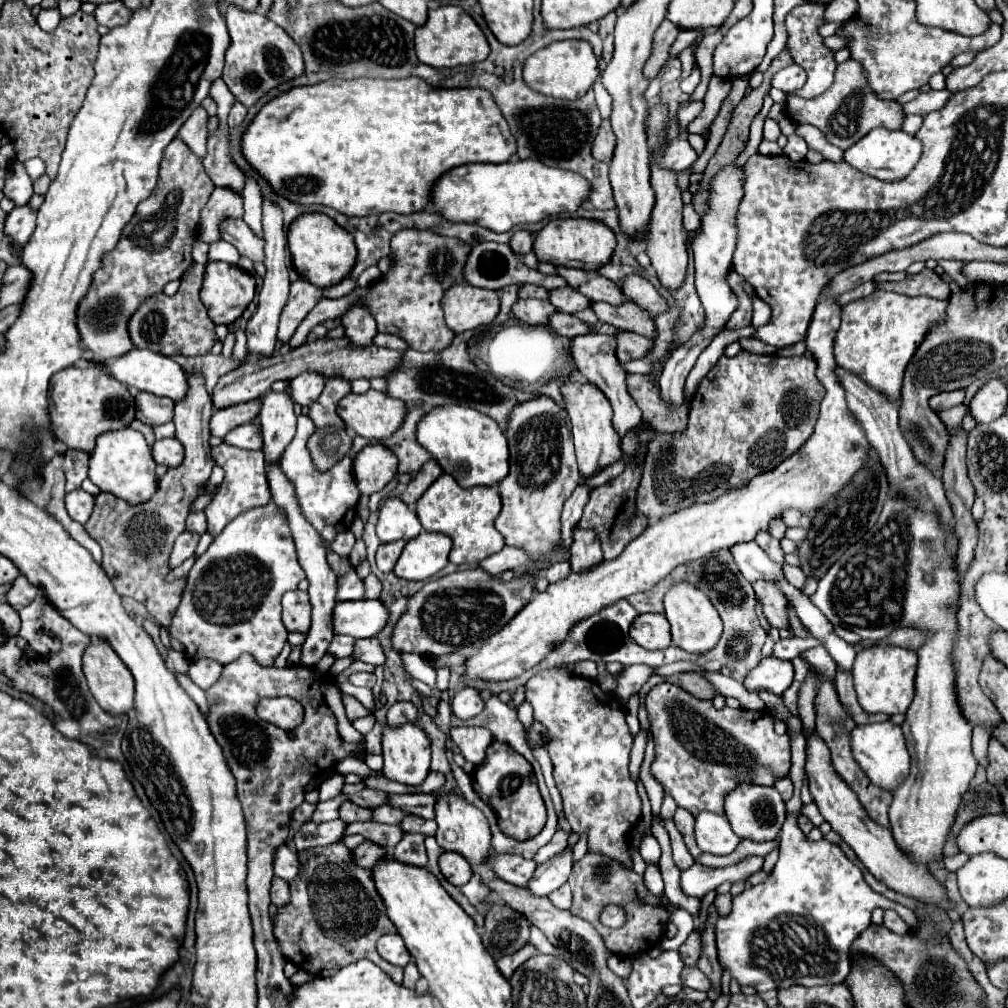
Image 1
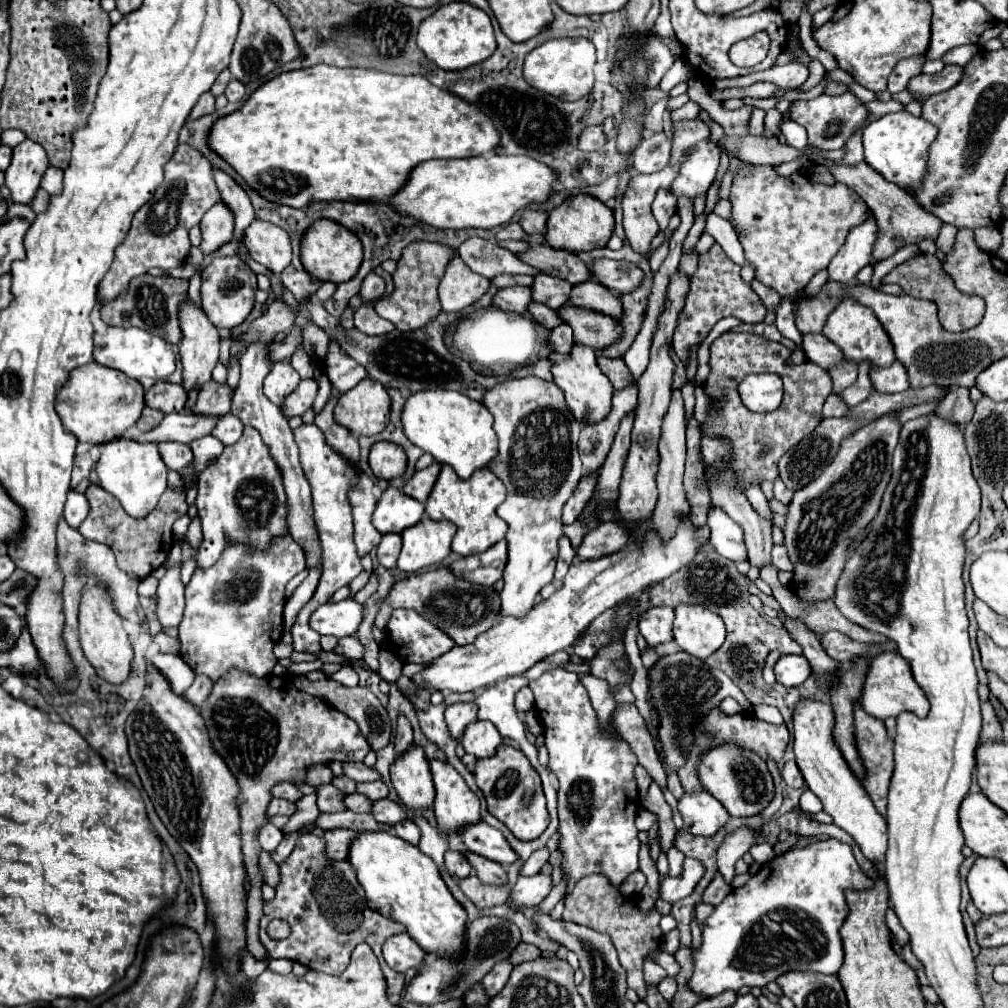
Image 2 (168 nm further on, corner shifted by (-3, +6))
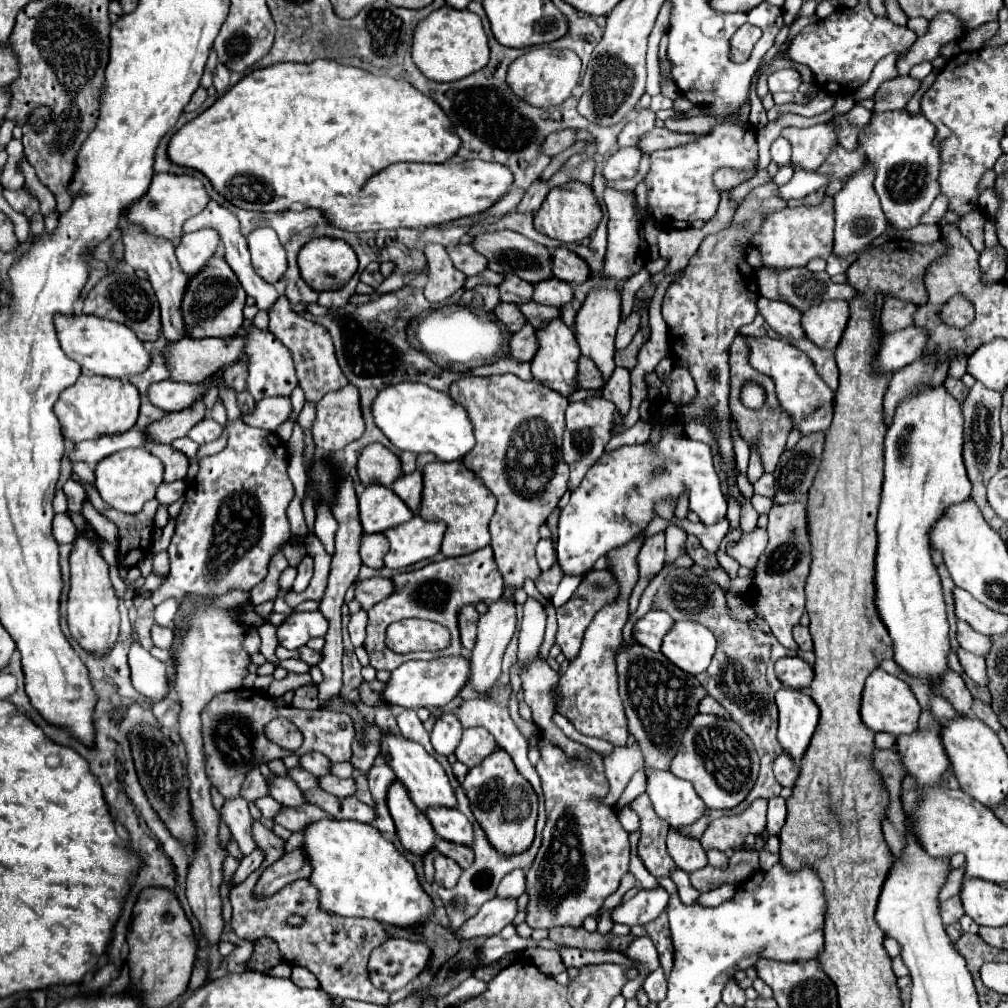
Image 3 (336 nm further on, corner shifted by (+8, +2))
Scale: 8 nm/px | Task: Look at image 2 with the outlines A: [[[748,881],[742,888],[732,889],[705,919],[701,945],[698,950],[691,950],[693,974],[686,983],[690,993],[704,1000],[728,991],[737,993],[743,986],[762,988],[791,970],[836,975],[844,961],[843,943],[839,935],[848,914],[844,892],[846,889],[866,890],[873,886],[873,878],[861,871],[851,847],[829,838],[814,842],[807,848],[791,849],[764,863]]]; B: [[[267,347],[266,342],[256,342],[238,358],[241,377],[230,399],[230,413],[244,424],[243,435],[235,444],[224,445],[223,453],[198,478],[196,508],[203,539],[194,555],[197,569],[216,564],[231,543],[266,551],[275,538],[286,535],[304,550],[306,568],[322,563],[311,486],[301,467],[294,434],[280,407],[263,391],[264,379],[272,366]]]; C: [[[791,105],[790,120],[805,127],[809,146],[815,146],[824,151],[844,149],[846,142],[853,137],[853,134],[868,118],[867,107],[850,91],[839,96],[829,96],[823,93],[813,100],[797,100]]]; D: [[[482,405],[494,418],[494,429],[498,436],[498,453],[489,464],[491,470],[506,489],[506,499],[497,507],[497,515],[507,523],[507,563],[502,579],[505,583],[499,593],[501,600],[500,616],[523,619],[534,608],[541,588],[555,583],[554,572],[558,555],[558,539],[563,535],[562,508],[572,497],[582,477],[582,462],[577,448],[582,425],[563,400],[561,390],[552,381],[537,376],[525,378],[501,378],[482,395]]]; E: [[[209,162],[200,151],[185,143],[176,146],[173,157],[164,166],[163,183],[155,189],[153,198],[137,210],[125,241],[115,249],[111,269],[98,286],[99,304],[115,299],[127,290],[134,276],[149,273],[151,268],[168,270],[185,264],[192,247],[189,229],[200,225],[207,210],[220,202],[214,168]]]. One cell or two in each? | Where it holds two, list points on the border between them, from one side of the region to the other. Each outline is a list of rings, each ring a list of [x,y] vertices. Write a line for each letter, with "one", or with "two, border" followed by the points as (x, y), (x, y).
A: one
B: two, border (244, 425), (252, 425), (257, 430), (281, 472), (287, 499), (289, 534)
C: one
D: one
E: one

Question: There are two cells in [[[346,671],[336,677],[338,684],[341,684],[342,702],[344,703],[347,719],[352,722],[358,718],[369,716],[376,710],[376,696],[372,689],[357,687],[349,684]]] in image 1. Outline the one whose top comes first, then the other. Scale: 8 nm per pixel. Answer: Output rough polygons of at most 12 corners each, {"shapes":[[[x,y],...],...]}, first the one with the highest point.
{"shapes":[[[346,671],[336,677],[342,694],[359,700],[363,708],[375,712],[372,689],[349,684]],[[343,693],[341,697],[350,722],[373,714],[359,700]]]}

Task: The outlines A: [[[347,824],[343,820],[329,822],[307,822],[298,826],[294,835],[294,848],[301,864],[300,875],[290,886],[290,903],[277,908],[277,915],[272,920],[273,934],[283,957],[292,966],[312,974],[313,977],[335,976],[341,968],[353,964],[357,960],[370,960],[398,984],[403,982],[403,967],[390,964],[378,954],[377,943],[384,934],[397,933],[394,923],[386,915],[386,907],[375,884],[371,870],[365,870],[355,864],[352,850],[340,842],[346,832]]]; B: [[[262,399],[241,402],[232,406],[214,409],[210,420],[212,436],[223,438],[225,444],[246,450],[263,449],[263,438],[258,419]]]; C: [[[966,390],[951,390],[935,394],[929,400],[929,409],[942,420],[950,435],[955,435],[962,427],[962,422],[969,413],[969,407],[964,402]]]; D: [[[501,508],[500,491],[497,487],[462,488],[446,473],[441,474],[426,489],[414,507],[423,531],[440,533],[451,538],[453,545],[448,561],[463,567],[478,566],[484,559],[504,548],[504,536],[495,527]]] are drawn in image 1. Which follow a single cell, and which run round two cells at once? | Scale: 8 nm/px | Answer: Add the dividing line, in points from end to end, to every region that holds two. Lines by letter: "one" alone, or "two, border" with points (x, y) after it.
A: two, border (339, 842), (309, 847), (297, 852)
B: two, border (257, 422), (237, 425), (224, 438)
C: two, border (962, 403), (948, 407), (935, 411)
D: one

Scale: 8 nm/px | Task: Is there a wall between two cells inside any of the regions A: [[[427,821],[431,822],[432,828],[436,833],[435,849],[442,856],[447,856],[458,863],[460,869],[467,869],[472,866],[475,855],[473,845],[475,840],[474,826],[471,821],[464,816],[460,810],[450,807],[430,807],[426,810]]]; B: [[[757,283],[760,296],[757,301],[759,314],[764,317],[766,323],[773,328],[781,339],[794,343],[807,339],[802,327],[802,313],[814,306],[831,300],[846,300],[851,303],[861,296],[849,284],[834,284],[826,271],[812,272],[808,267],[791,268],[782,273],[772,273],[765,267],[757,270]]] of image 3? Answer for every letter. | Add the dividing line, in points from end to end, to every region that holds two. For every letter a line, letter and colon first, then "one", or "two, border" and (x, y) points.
A: two, border (437, 837), (454, 843), (468, 845), (471, 848)
B: two, border (760, 296), (764, 295), (769, 299), (785, 301), (801, 313)

